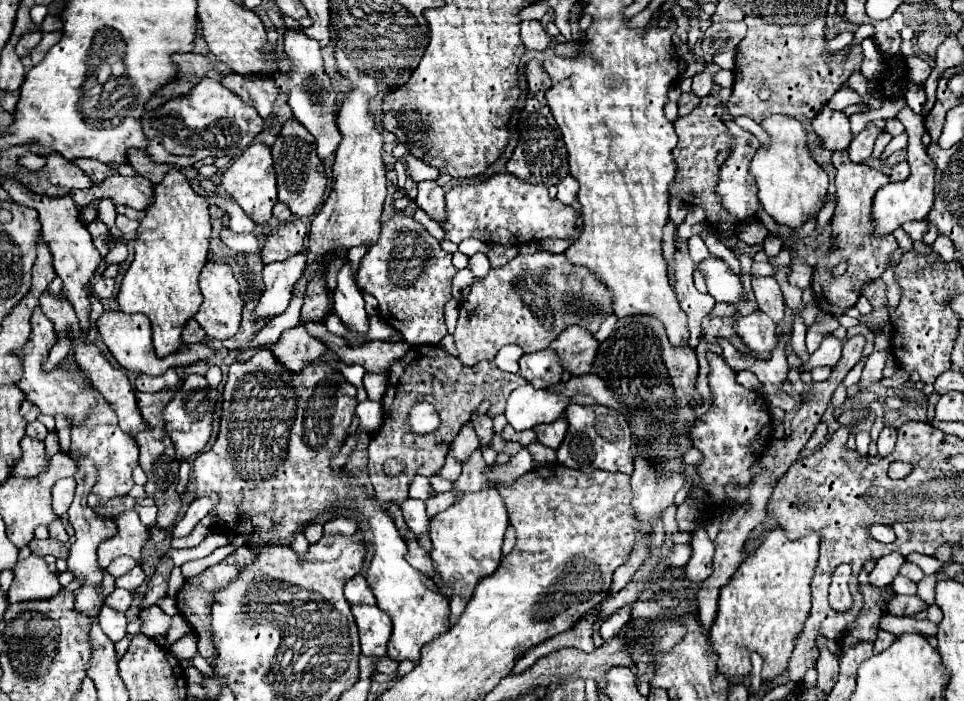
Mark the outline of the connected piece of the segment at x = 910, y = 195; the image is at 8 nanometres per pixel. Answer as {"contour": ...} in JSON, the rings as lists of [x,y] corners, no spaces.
{"contour":[[[904,106],[898,116],[896,116],[908,134],[908,164],[912,174],[908,180],[902,182],[888,182],[880,192],[874,196],[874,208],[872,208],[872,224],[874,224],[874,234],[884,236],[892,234],[896,228],[900,228],[908,220],[924,220],[932,208],[934,202],[934,164],[926,156],[926,146],[922,144],[922,134],[924,130],[924,118],[920,114],[914,114],[908,106]]]}

